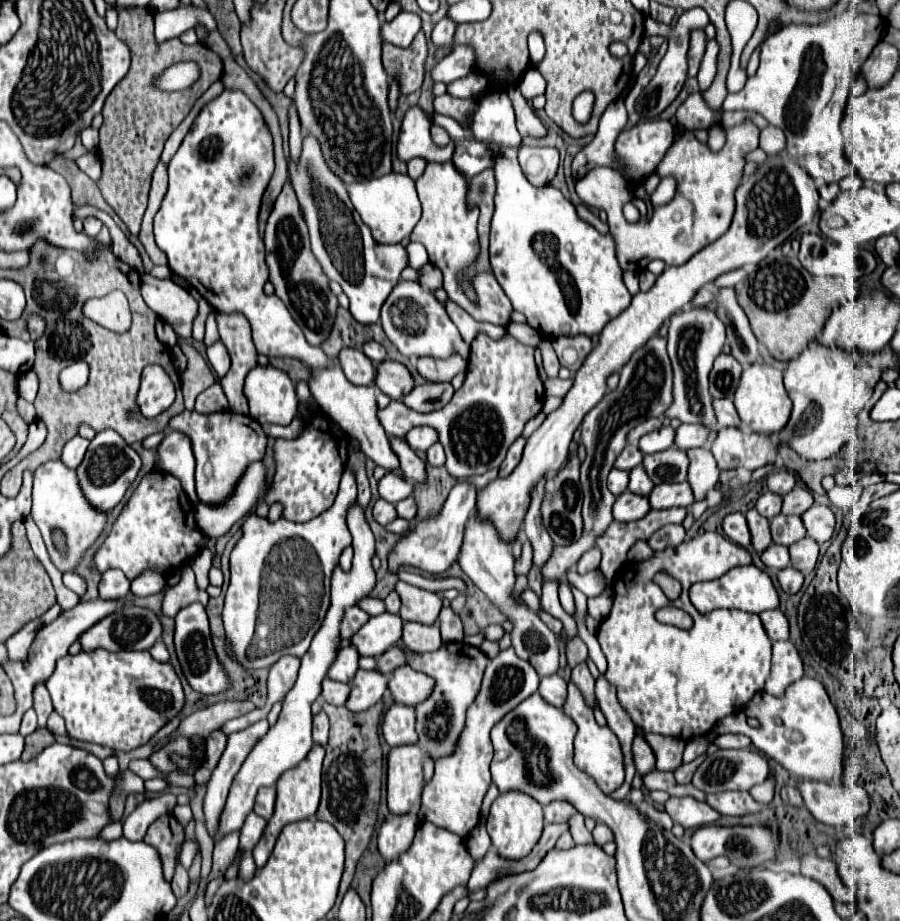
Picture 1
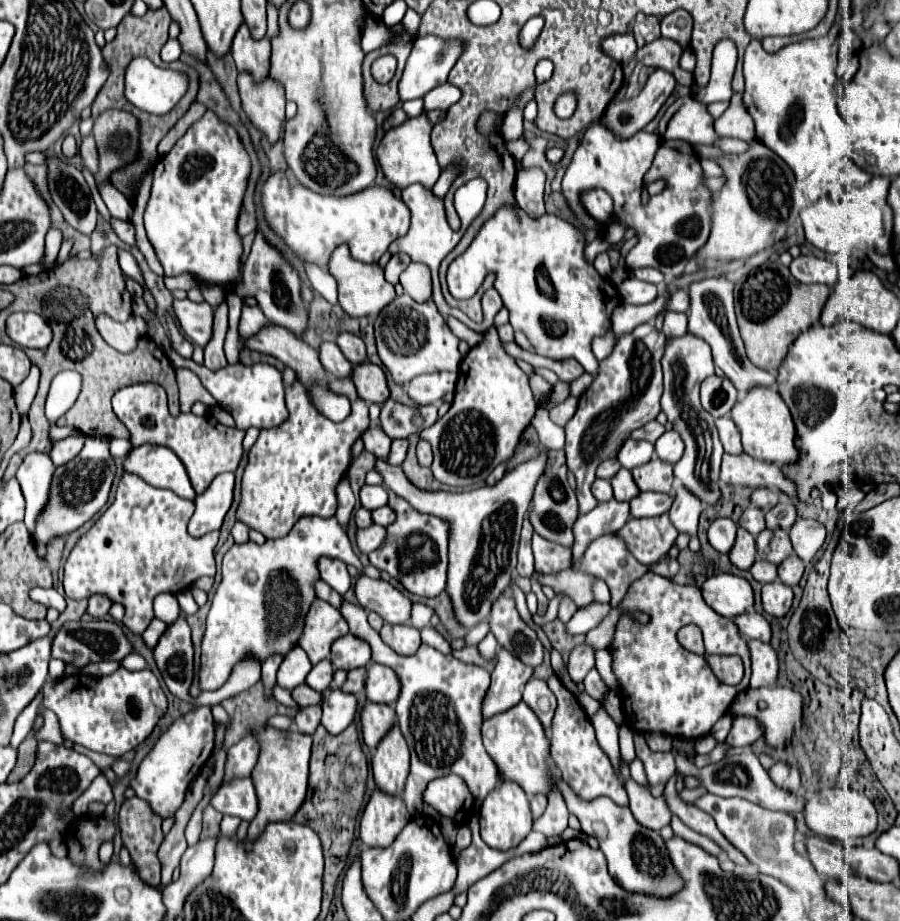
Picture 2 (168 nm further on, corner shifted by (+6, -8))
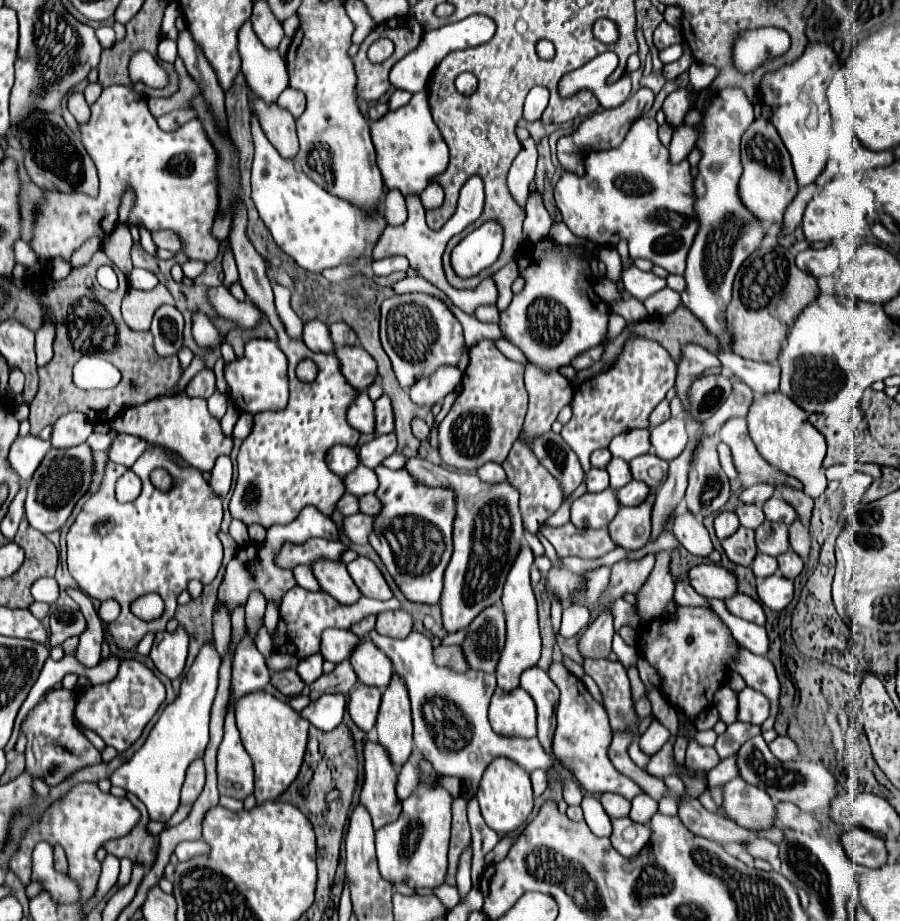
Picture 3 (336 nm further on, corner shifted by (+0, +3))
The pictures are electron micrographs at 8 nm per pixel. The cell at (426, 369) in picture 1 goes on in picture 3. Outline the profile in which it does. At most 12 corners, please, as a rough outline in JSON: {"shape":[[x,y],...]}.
{"shape":[[440,366],[410,388],[420,406],[442,402],[460,380],[458,368]]}

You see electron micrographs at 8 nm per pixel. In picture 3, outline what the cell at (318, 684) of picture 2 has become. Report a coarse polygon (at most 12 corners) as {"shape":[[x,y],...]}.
{"shape":[[322,654],[300,660],[296,672],[306,684],[322,676]]}

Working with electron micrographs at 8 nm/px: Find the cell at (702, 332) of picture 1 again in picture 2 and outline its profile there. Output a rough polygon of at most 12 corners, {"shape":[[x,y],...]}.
{"shape":[[686,333],[662,357],[662,411],[686,449],[674,479],[704,505],[720,497],[724,455],[700,383],[708,343]]}

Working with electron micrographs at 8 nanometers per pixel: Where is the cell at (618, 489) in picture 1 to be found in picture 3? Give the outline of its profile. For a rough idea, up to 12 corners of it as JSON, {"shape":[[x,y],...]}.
{"shape":[[592,468],[586,474],[588,492],[610,486],[608,472]]}

